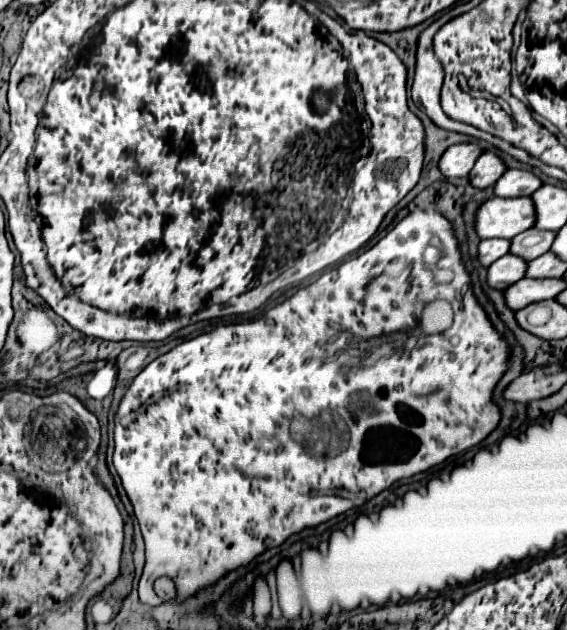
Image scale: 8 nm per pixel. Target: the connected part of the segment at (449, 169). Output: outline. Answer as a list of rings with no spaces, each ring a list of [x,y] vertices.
[[[452,145],[444,151],[444,155],[438,161],[438,169],[442,177],[466,177],[476,161],[476,157],[482,153],[478,145]]]

